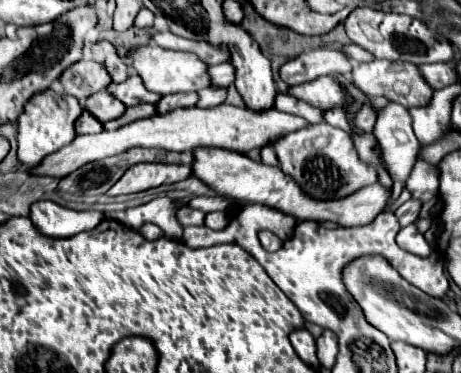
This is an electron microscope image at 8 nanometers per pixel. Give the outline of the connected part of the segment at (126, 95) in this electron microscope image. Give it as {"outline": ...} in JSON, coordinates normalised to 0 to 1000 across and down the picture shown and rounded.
{"outline":[[[282,196],[282,206],[269,223],[239,223],[230,244],[256,271],[265,271],[273,287],[299,282],[299,276],[343,276],[347,265],[343,249],[317,244],[317,233],[308,228],[308,212],[295,196]]]}

